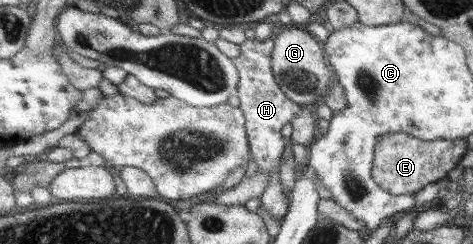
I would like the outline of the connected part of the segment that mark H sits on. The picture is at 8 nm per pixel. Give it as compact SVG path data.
M273 37L262 40L245 40L239 45L240 55L232 59L237 69L236 97L239 108L245 118L245 133L248 135L249 157L254 160L258 173L267 176L267 186L259 197L263 208L281 223L282 216L286 213L288 195L283 193L279 182L279 165L281 155L285 151L285 139L280 135L280 128L288 123L295 113L302 107L290 101L281 91L279 85L274 81L271 72L271 51L273 48Z

